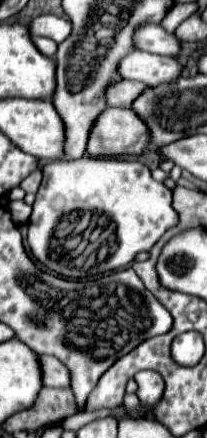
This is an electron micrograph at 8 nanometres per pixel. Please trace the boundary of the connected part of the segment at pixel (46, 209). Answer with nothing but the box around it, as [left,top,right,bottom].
[28,156,176,280]

